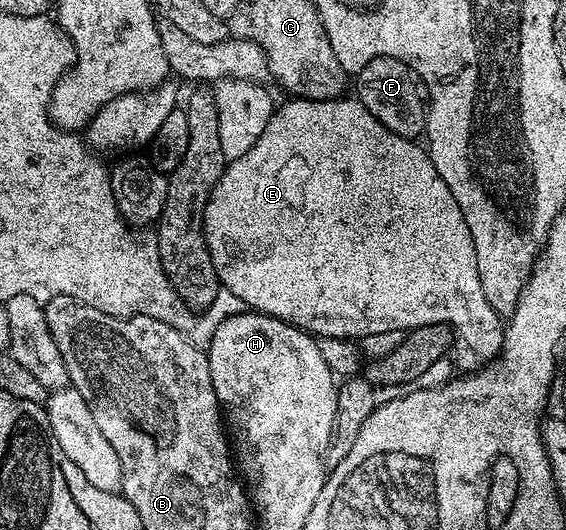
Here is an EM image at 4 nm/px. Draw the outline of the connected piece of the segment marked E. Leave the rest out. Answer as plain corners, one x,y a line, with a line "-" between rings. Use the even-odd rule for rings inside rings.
351,96
338,97
335,101
288,99
281,109
279,106
273,112
258,143
254,143
246,155
225,164
224,174
212,188
206,203
204,238
221,286
238,295
238,299
242,299
249,310
282,319
317,339
333,337
339,341
359,342
366,335
382,335
382,331
407,333
427,325
449,325
455,336
459,340
461,337
478,356
488,359
499,357
504,347
505,322
484,294
474,239
470,239
470,227
466,227
462,207
458,207
450,187
446,187
446,179
438,175
438,167
434,167
427,148
423,144
416,144
420,143
402,135
394,135
394,131
382,127
382,123
378,123
378,119
366,111
364,104

